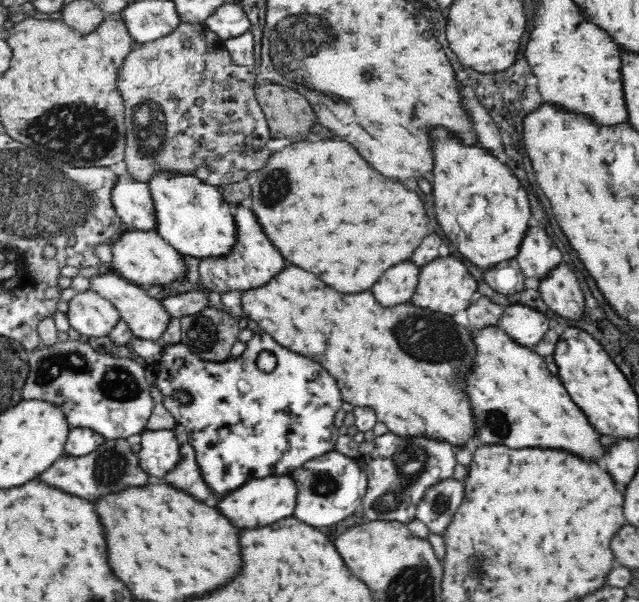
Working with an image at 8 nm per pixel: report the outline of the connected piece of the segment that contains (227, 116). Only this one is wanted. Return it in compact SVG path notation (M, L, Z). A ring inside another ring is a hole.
M183 22L176 29L176 32L171 33L170 36L147 44L137 43L136 48L128 55L128 59L125 60L120 77L121 93L125 97L125 111L127 111L126 148L123 160L126 163L131 179L137 182L149 183L157 174L197 177L198 180L207 185L221 188L222 186L233 185L245 180L251 171L263 169L272 156L273 151L270 151L269 147L265 146L273 138L272 133L270 132L264 110L256 96L257 87L263 83L260 77L257 78L257 67L237 65L230 56L229 50L225 47L224 40L206 25L191 25Z

